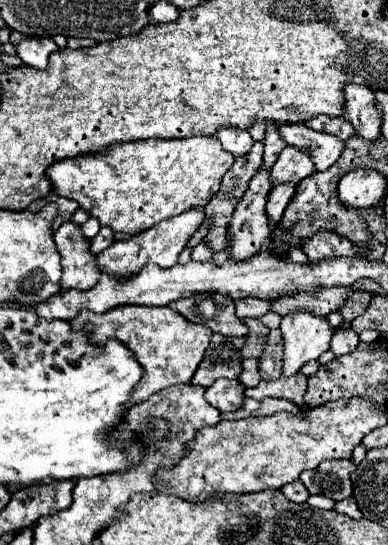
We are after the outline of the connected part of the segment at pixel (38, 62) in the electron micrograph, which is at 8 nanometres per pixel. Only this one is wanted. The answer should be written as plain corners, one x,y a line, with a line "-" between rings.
33,37
33,39
25,39
17,45
17,53
23,59
23,63
35,67
35,69
45,69
49,63
49,55
53,51
57,51
59,47
55,45
53,39
49,37

